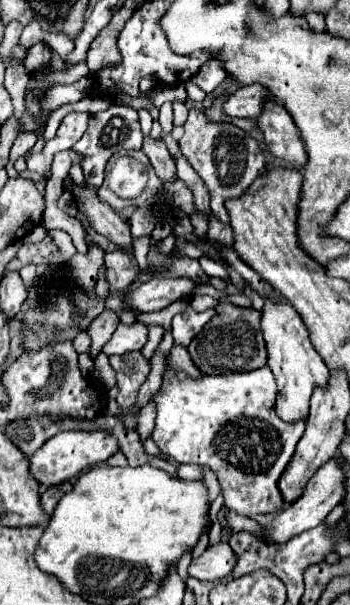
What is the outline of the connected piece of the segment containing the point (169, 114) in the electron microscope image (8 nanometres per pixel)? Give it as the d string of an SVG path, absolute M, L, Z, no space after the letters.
M165 102L159 108L159 124L161 124L163 134L171 132L171 128L173 128L173 108L171 108L171 102Z

